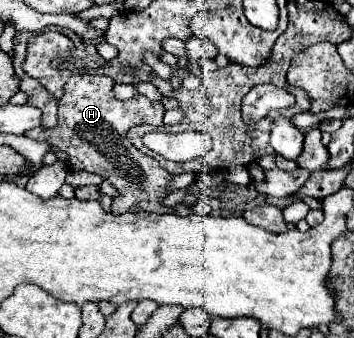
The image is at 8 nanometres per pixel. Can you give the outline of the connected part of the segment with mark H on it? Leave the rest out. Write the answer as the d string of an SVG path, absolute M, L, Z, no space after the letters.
M91 73L71 75L69 81L63 87L63 97L59 99L59 121L57 121L57 125L51 127L51 129L35 127L35 129L31 129L27 133L27 137L35 139L35 141L45 141L53 149L63 151L67 155L69 171L87 171L87 173L95 173L95 175L101 175L103 179L107 179L119 193L119 195L113 197L113 205L111 205L111 211L115 215L135 213L135 211L175 213L177 205L163 205L163 199L171 193L169 183L171 183L173 175L167 169L163 169L153 157L147 157L139 149L135 149L131 145L131 141L127 139L127 131L131 127L135 127L135 125L141 125L141 123L161 125L165 109L163 109L163 105L159 101L151 101L151 99L147 99L143 95L135 95L129 101L119 101L113 95L113 85L115 85L115 81L111 77L107 77L107 75L91 75Z

